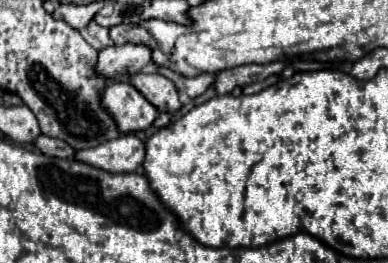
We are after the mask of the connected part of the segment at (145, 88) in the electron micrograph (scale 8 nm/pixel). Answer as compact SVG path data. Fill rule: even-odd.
M134 73L128 75L128 81L160 111L176 113L180 109L180 99L174 83L160 75L146 75L146 73Z

